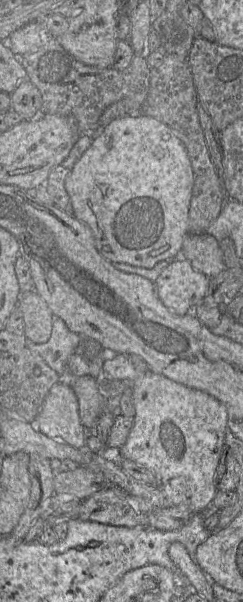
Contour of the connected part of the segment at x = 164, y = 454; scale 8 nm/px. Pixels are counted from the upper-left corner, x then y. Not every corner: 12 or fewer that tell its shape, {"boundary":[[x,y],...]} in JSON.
{"boundary":[[124,354],[133,383],[119,460],[151,470],[166,506],[207,510],[226,448],[225,404]]}

